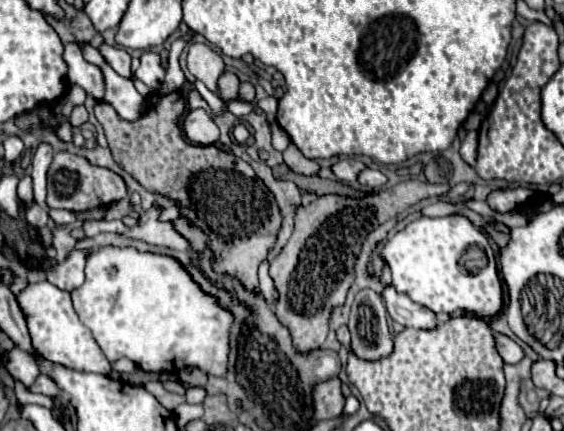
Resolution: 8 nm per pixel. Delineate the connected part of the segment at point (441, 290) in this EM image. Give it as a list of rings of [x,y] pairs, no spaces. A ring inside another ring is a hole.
[[[422,216],[384,242],[380,256],[390,268],[392,286],[412,302],[428,306],[436,314],[450,314],[462,308],[480,318],[492,318],[502,310],[502,284],[494,250],[486,236],[464,216]]]

